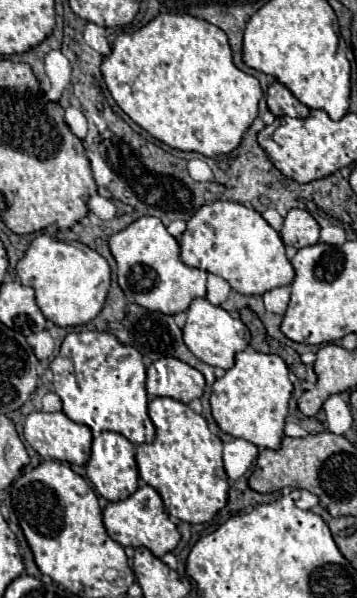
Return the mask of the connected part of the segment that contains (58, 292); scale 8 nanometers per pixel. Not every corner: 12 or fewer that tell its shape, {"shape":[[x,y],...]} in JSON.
{"shape":[[36,237],[16,265],[58,327],[92,321],[110,287],[102,255]]}

